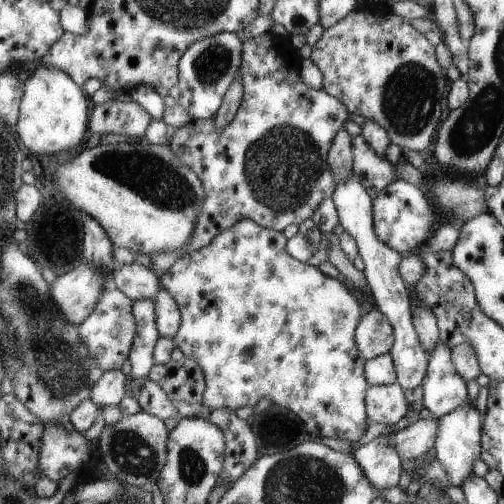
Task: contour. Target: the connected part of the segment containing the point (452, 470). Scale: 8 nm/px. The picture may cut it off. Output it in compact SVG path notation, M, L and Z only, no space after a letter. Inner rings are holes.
M469 402L462 407L455 408L451 413L437 419L437 432L435 432L435 460L447 472L447 485L461 488L467 482L467 476L472 473L473 462L479 459L482 452L482 425L481 416L476 406Z

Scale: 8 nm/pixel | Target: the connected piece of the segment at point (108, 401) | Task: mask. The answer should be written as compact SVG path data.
M121 370L103 371L102 378L95 384L90 394L90 402L99 409L117 405L125 395L125 374Z

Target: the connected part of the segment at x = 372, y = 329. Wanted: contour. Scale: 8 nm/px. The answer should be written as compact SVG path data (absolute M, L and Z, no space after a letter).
M376 307L359 320L354 331L354 342L364 361L390 352L394 345L393 330Z

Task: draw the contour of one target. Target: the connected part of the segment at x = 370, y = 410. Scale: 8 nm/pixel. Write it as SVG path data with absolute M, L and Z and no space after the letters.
M399 384L369 386L366 391L366 418L371 422L393 425L407 412L405 394Z

